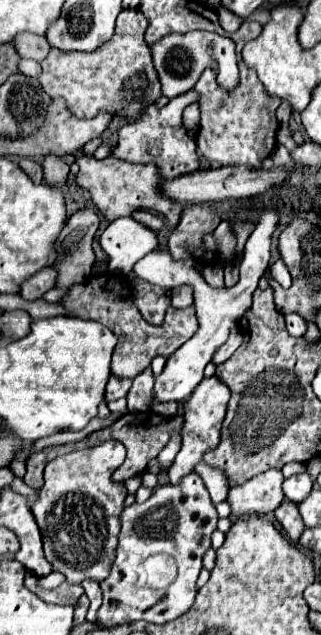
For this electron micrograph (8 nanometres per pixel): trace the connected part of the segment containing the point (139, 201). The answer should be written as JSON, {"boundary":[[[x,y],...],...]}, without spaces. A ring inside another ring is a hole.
{"boundary":[[[84,155],[78,159],[80,171],[76,175],[76,181],[80,187],[88,189],[92,193],[92,201],[100,209],[100,213],[108,219],[114,221],[118,217],[130,215],[136,209],[148,209],[156,211],[166,217],[168,227],[174,227],[180,219],[182,207],[178,203],[170,203],[158,193],[158,187],[162,183],[162,177],[158,175],[156,165],[142,165],[142,163],[126,163],[116,157],[106,157],[106,159],[96,159],[92,155]]]}

